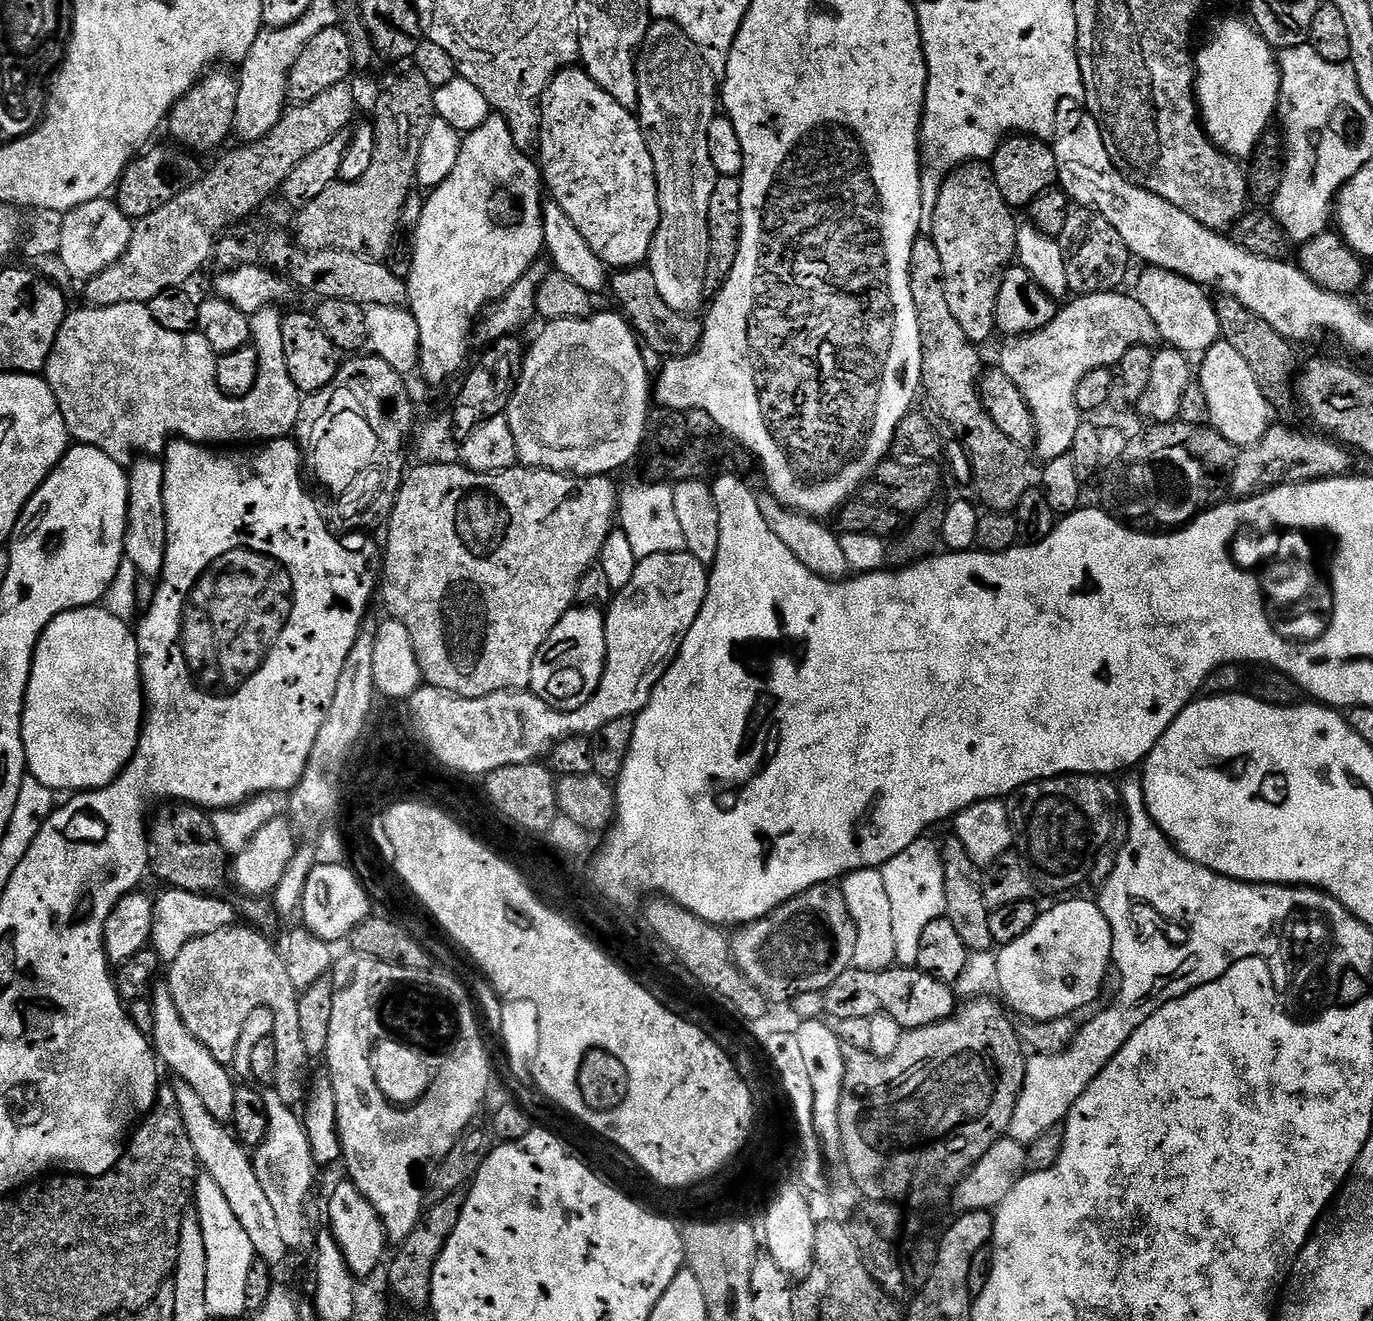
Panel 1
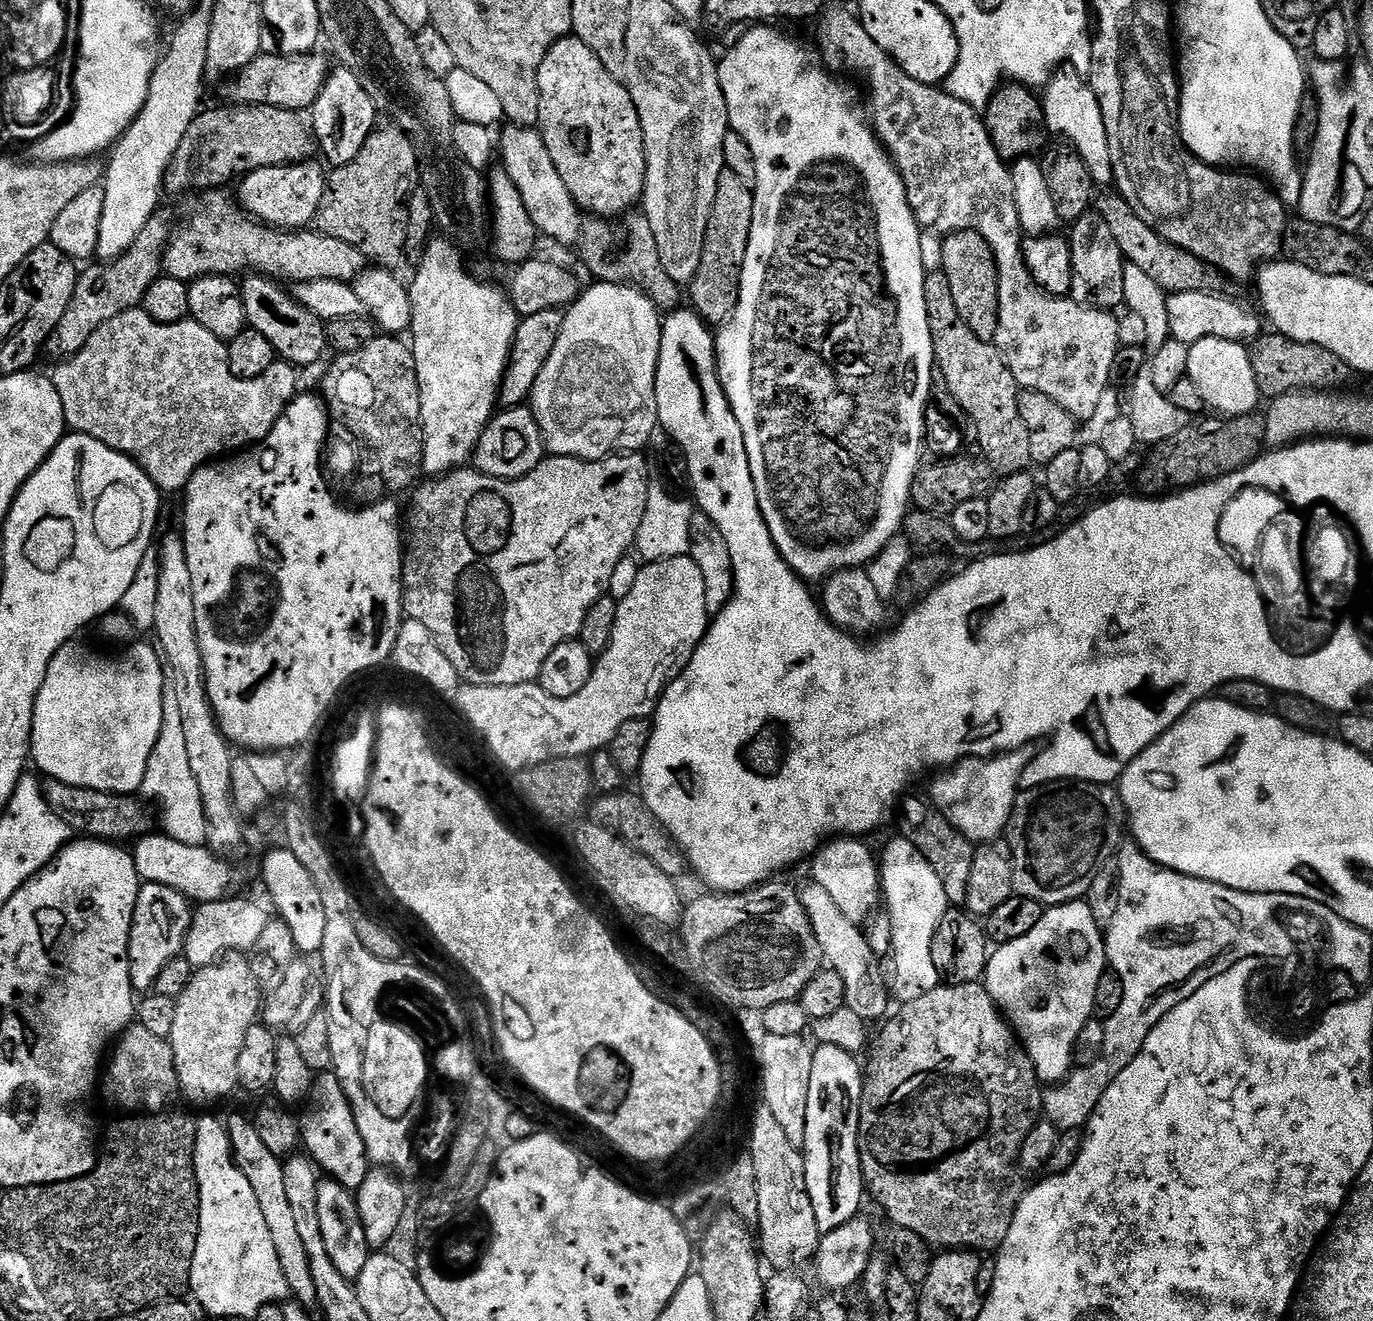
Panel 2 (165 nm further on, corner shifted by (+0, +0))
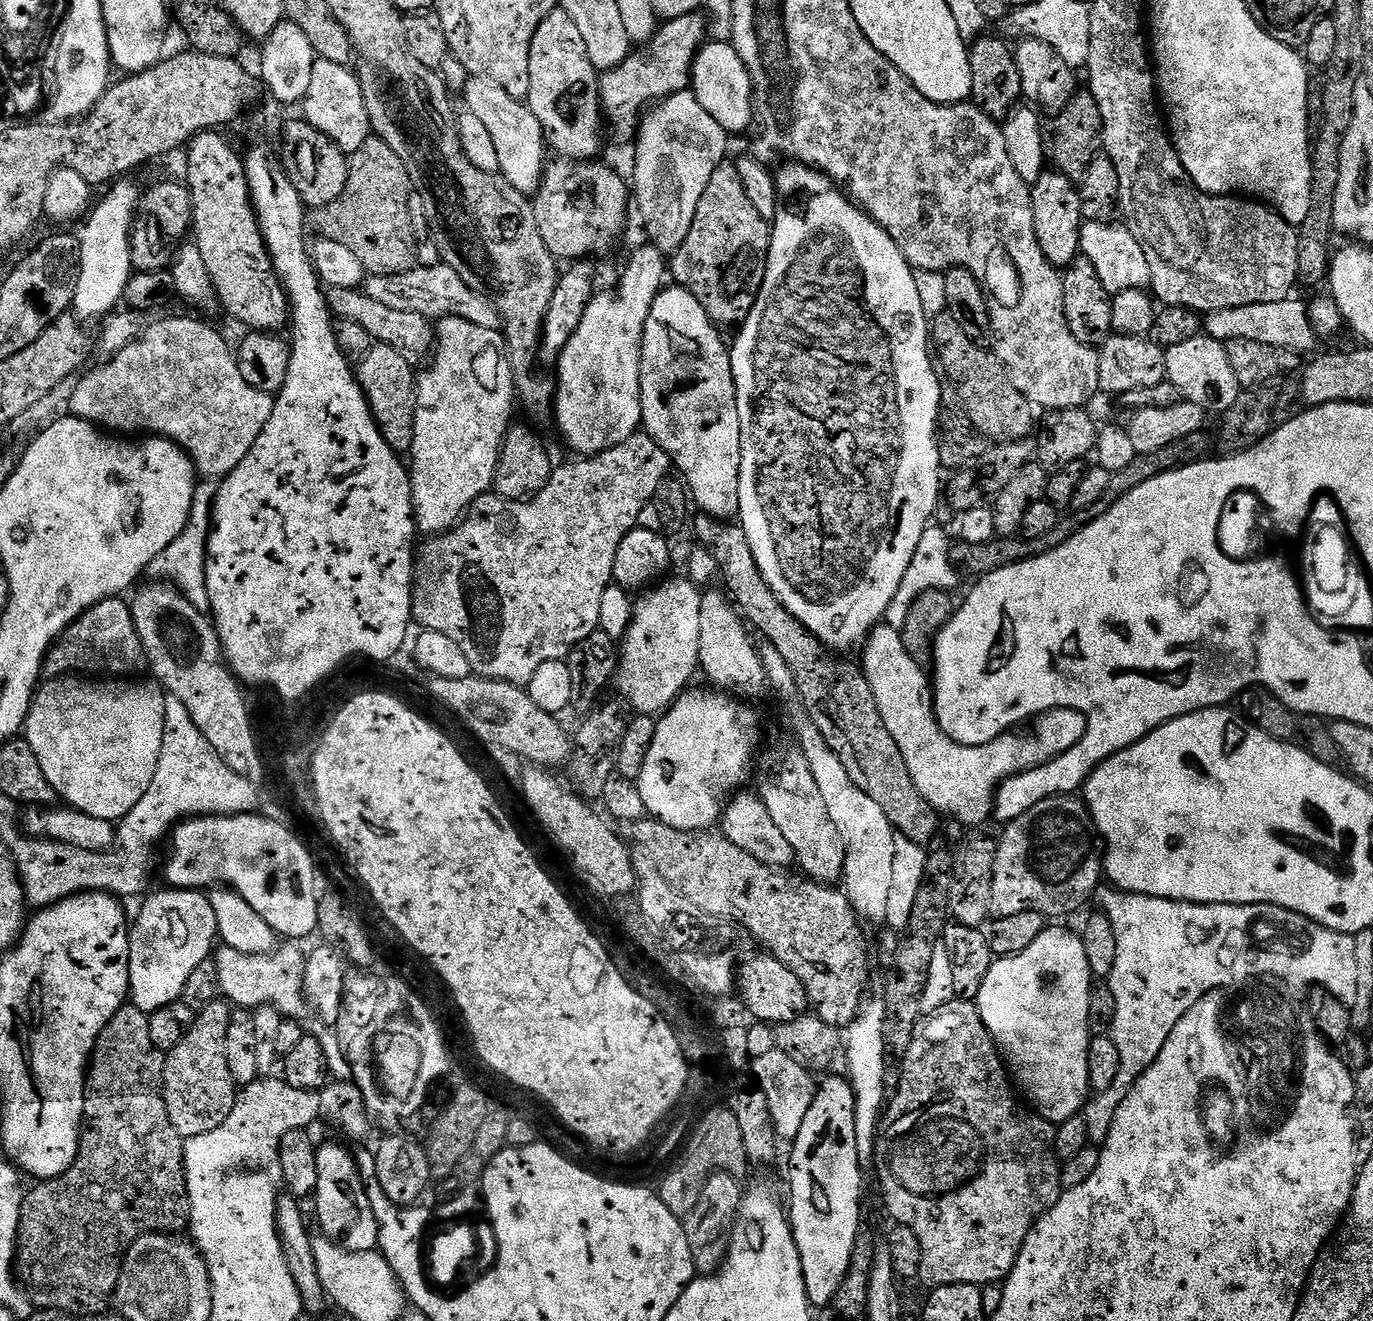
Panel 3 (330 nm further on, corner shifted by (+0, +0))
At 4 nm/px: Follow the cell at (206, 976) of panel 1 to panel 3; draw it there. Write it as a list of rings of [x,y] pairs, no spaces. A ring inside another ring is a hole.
[[[218,998],[213,1004],[208,1004],[197,1011],[196,1021],[190,1026],[182,1042],[178,1042],[178,1046],[174,1046],[171,1052],[167,1053],[164,1061],[166,1114],[170,1114],[170,1122],[174,1130],[178,1130],[178,1134],[182,1137],[206,1134],[222,1126],[222,1122],[230,1118],[230,1110],[234,1103],[234,1085],[230,1066],[226,1066],[226,1026],[230,1024],[231,1017],[232,1008],[223,999]]]

